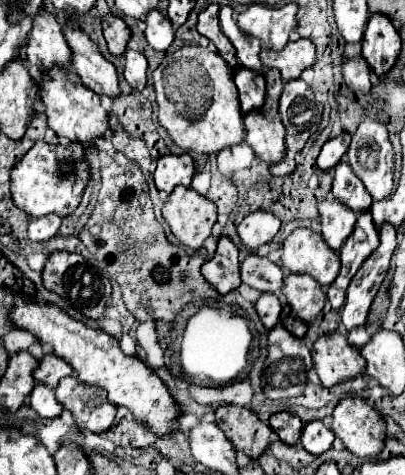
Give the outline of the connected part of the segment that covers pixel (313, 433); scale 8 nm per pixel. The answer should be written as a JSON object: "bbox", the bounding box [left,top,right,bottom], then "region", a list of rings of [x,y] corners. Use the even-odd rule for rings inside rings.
{"bbox":[301,421,335,455],"region":[[[311,421],[305,425],[303,435],[301,435],[301,443],[303,447],[313,453],[313,455],[321,455],[323,451],[327,451],[333,443],[335,435],[329,427],[323,425],[323,421]]]}

